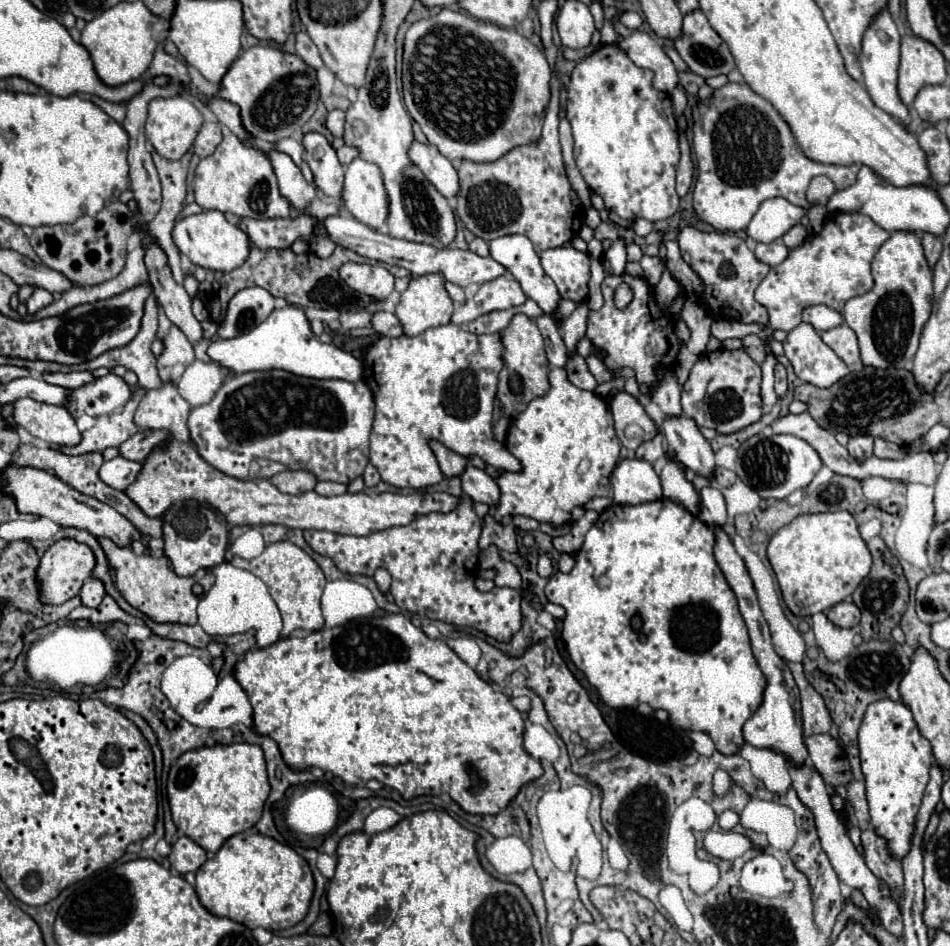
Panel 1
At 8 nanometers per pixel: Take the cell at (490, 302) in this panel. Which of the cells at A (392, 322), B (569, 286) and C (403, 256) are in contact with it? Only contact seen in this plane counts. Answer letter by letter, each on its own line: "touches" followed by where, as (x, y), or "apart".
A: apart
B: apart
C: touches (491, 279)

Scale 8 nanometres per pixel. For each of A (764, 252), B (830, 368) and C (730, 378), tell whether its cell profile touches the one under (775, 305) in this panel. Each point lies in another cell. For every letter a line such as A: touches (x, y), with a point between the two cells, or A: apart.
A: touches (782, 260)
B: touches (794, 327)
C: apart

